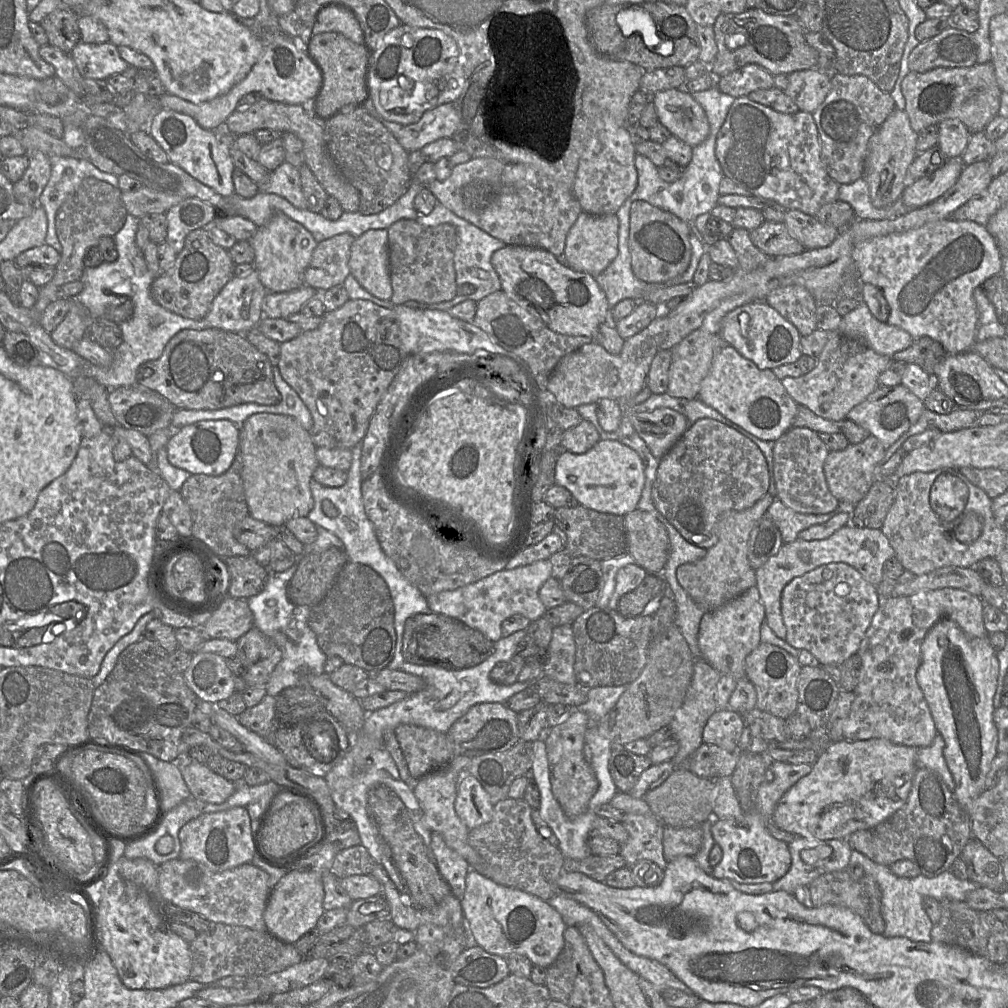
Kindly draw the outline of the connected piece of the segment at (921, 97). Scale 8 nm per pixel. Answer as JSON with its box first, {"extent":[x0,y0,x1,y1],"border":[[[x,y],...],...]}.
{"extent":[901,62,1000,134],"border":[[[991,62],[970,67],[938,67],[924,73],[910,71],[902,80],[901,92],[905,109],[914,132],[946,119],[960,120],[971,134],[984,131],[999,112],[1000,89]]]}

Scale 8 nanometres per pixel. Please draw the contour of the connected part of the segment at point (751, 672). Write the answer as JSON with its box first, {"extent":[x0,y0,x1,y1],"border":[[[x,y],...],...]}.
{"extent":[745,643,801,720],"border":[[[760,643],[745,658],[745,675],[754,686],[756,708],[783,720],[794,715],[797,709],[797,683],[800,669],[801,666],[797,659],[783,649],[771,644]]]}

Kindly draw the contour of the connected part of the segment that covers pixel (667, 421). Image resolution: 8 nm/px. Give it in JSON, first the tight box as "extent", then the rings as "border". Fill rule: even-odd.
{"extent":[623,408,688,460],"border":[[[623,408],[623,416],[628,417],[637,434],[646,443],[652,455],[658,460],[663,458],[688,429],[687,418],[670,408],[657,408],[651,412],[638,414],[625,412],[625,408]]]}

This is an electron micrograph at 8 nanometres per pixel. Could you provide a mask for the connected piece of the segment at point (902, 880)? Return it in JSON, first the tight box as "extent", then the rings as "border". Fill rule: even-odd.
{"extent":[849,850,979,942],"border":[[[852,850],[849,864],[860,865],[865,874],[873,877],[878,883],[882,892],[882,916],[885,921],[885,930],[882,934],[886,937],[906,937],[916,942],[932,942],[933,924],[924,909],[924,898],[932,897],[938,902],[944,898],[965,901],[967,894],[979,887],[970,879],[958,879],[950,870],[933,878],[922,874],[914,878],[899,877],[889,866],[878,864],[856,850]]]}

